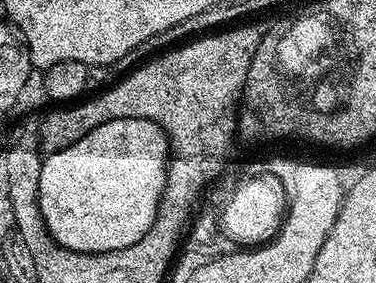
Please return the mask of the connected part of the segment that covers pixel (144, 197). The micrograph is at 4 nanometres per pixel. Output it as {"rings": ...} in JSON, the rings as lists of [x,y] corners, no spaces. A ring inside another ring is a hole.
{"rings":[[[113,119],[102,123],[72,146],[48,153],[39,166],[39,210],[52,239],[78,253],[108,253],[133,247],[153,227],[167,182],[167,132],[149,119]]]}

